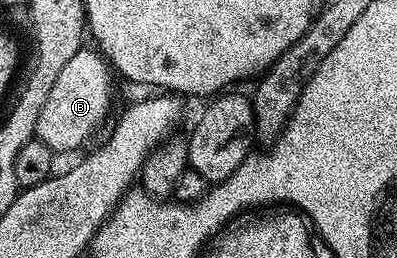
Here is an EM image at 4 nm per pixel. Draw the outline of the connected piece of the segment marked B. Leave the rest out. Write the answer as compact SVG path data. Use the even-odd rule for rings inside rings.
M82 48L75 52L75 56L71 56L71 60L67 60L63 72L59 72L59 80L55 80L55 88L51 88L51 96L47 96L43 104L43 112L39 112L36 137L55 152L79 149L104 124L109 114L109 105L113 102L113 82L109 79L111 67L96 49L93 50Z

